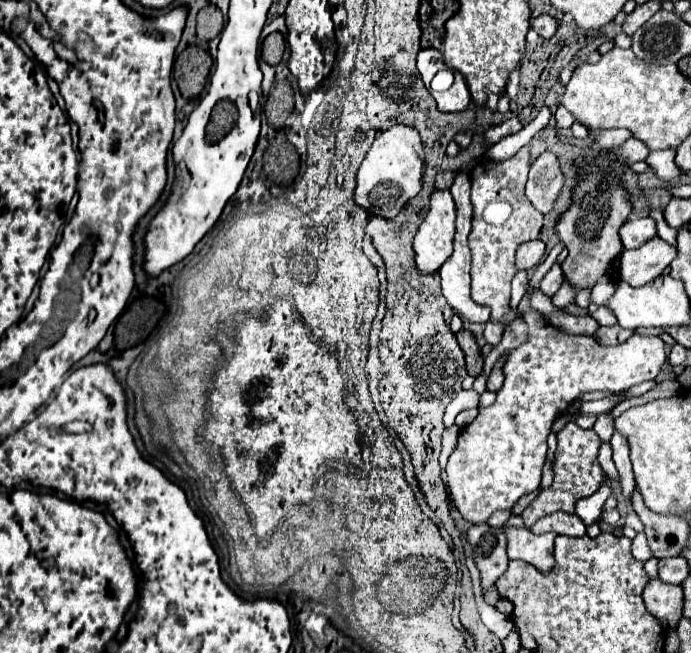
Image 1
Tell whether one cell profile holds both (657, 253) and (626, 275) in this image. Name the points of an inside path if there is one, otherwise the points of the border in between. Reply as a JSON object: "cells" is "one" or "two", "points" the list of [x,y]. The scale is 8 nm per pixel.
{"cells":"one","points":[[641,264]]}

